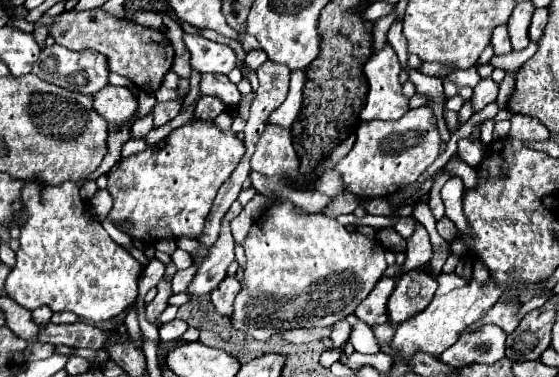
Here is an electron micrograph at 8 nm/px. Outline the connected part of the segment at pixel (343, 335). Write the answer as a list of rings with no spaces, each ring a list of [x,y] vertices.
[[[345,319],[334,324],[333,330],[330,335],[334,347],[339,347],[344,342],[346,342],[350,336],[350,333],[351,333],[351,326]]]

